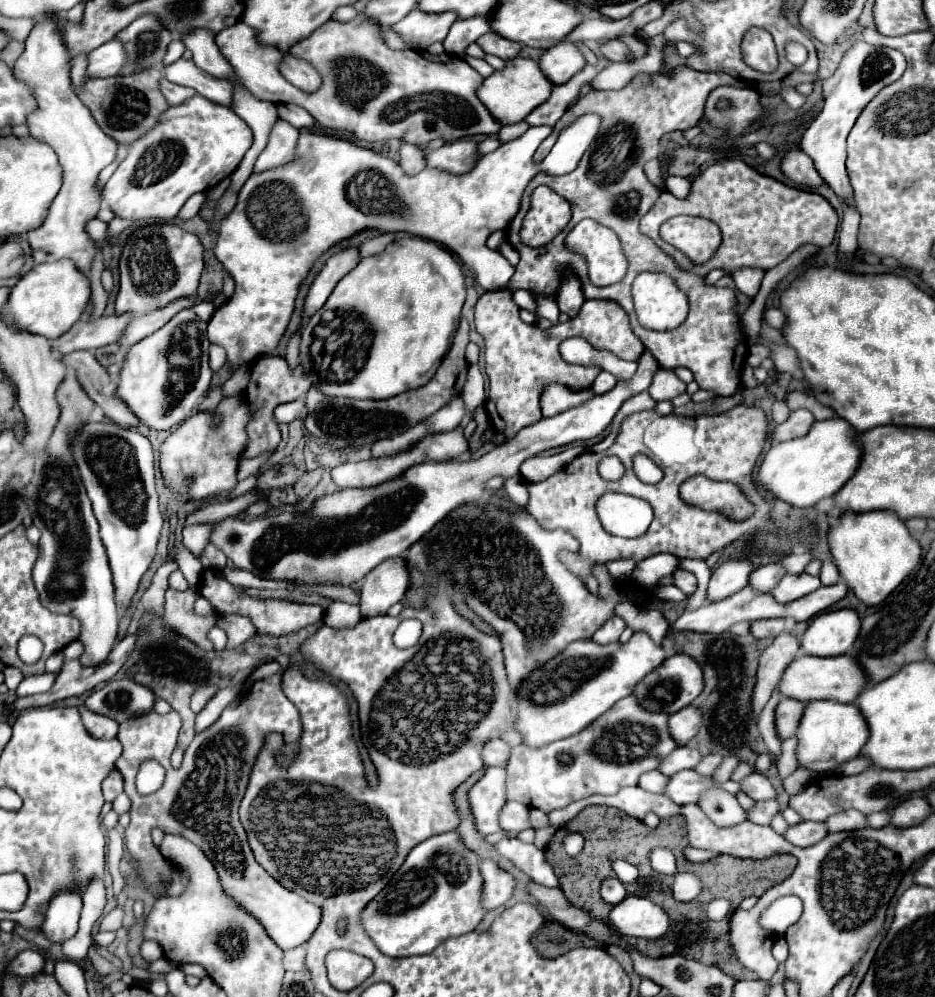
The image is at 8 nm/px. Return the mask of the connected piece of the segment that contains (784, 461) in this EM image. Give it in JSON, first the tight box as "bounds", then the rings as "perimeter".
{"bounds":[757,417,863,507],"perimeter":[[[839,417],[815,421],[805,437],[775,443],[767,451],[757,479],[781,501],[795,507],[813,507],[817,501],[833,497],[855,475],[863,455],[855,439],[857,431]]]}

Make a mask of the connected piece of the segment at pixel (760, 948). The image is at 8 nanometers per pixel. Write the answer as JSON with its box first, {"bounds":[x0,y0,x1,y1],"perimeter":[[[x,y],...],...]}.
{"bounds":[729,903,777,979],"perimeter":[[[759,903],[751,911],[737,909],[729,919],[729,941],[737,953],[737,959],[761,979],[771,979],[777,971],[777,961],[771,955],[771,933],[765,931],[757,919],[767,909],[767,903]]]}

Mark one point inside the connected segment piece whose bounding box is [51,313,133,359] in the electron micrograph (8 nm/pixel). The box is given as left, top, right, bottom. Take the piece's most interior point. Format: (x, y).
(89, 335)

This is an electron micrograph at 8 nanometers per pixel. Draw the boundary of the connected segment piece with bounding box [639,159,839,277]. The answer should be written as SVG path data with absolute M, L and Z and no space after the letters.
M739 159L709 165L695 179L685 199L677 199L669 191L663 191L655 207L641 219L641 233L657 241L661 223L675 215L705 217L717 223L721 229L723 243L719 251L711 257L711 261L707 261L703 267L693 267L693 263L683 253L675 251L675 247L665 243L665 253L671 256L682 270L703 277L713 269L723 269L729 275L741 267L759 267L767 271L785 261L797 247L805 243L813 243L817 247L831 245L839 221L835 209L827 203L825 197L811 191L787 187L773 177L761 175Z

